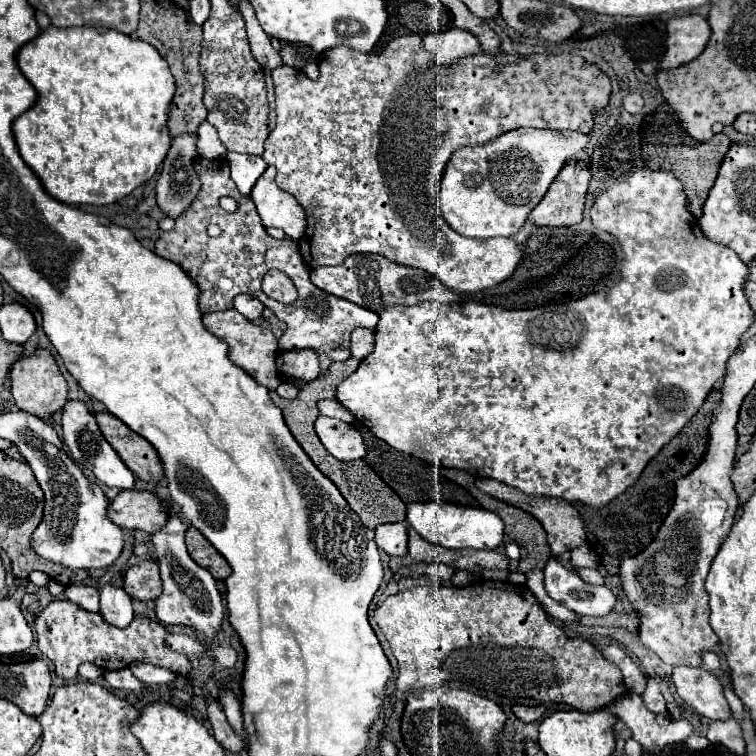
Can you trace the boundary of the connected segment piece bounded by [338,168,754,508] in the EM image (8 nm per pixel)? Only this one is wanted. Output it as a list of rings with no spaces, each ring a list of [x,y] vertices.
[[[650,168],[636,170],[628,180],[614,184],[596,198],[590,210],[590,218],[598,230],[610,232],[622,244],[624,258],[620,274],[610,288],[592,292],[576,302],[528,310],[502,310],[473,300],[454,304],[422,302],[416,306],[388,306],[380,314],[376,326],[374,352],[366,356],[360,362],[358,370],[338,386],[338,402],[344,404],[364,426],[368,426],[376,438],[384,440],[394,450],[416,456],[437,469],[442,466],[460,468],[470,472],[472,476],[500,480],[508,486],[522,490],[524,494],[554,496],[564,498],[568,502],[584,502],[592,508],[602,508],[610,500],[620,496],[628,486],[638,480],[640,472],[646,468],[652,456],[656,456],[660,448],[668,444],[704,404],[716,380],[724,376],[728,358],[740,346],[742,332],[752,326],[754,312],[750,310],[750,304],[744,298],[742,290],[742,284],[748,276],[748,266],[734,250],[720,246],[702,234],[698,220],[686,208],[682,184],[674,174],[664,170],[656,172]]]

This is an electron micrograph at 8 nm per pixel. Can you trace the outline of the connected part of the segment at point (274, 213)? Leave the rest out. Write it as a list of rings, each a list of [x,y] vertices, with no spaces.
[[[268,166],[252,188],[252,200],[266,228],[280,228],[292,240],[300,240],[306,230],[306,212],[298,200],[276,186],[276,168]]]

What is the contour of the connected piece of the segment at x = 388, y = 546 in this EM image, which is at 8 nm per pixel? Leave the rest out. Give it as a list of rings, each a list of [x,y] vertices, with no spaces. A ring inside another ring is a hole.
[[[394,522],[394,524],[380,524],[374,530],[374,542],[390,556],[406,556],[408,544],[408,524]]]

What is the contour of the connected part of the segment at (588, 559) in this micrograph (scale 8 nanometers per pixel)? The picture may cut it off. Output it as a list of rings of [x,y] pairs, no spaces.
[[[588,546],[574,548],[570,554],[572,554],[570,562],[572,562],[574,568],[586,568],[586,566],[588,568],[598,568],[600,566],[600,558]]]

